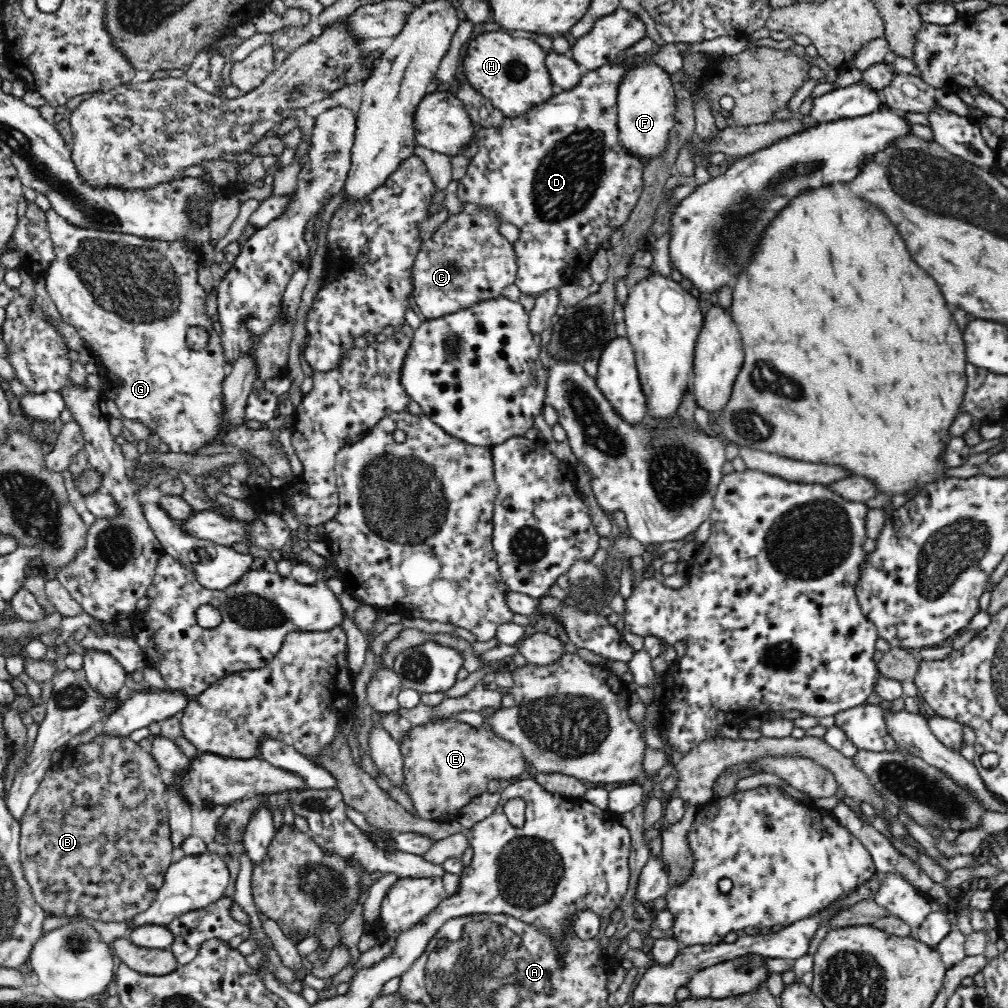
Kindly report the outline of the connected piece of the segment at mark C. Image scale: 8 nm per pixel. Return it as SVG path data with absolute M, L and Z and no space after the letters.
M463 203L462 207L462 212L452 214L430 238L424 239L425 248L416 258L417 268L412 297L426 319L460 312L478 301L499 297L502 295L502 289L508 284L515 284L518 267L516 267L514 249L512 243L498 232L500 221L494 217L494 213L482 211L478 206Z

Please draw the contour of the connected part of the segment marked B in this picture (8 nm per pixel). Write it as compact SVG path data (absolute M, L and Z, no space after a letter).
M98 734L90 743L74 748L70 758L66 756L64 762L50 766L30 800L25 818L19 821L24 876L46 914L124 922L150 906L174 854L164 779L152 756L128 735Z

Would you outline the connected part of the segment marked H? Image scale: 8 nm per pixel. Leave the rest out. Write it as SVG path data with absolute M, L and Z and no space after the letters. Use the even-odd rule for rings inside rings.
M504 30L485 32L470 39L464 49L462 70L470 87L485 96L507 117L515 117L548 100L555 93L544 48L529 38L514 38Z

